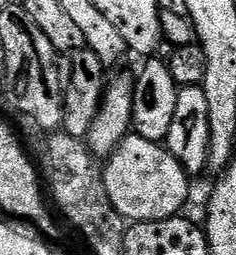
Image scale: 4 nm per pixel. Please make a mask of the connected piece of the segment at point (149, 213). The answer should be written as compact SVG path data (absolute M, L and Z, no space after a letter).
M131 133L120 141L105 163L102 180L108 197L123 219L130 223L175 218L190 195L191 176L162 143L153 143Z

